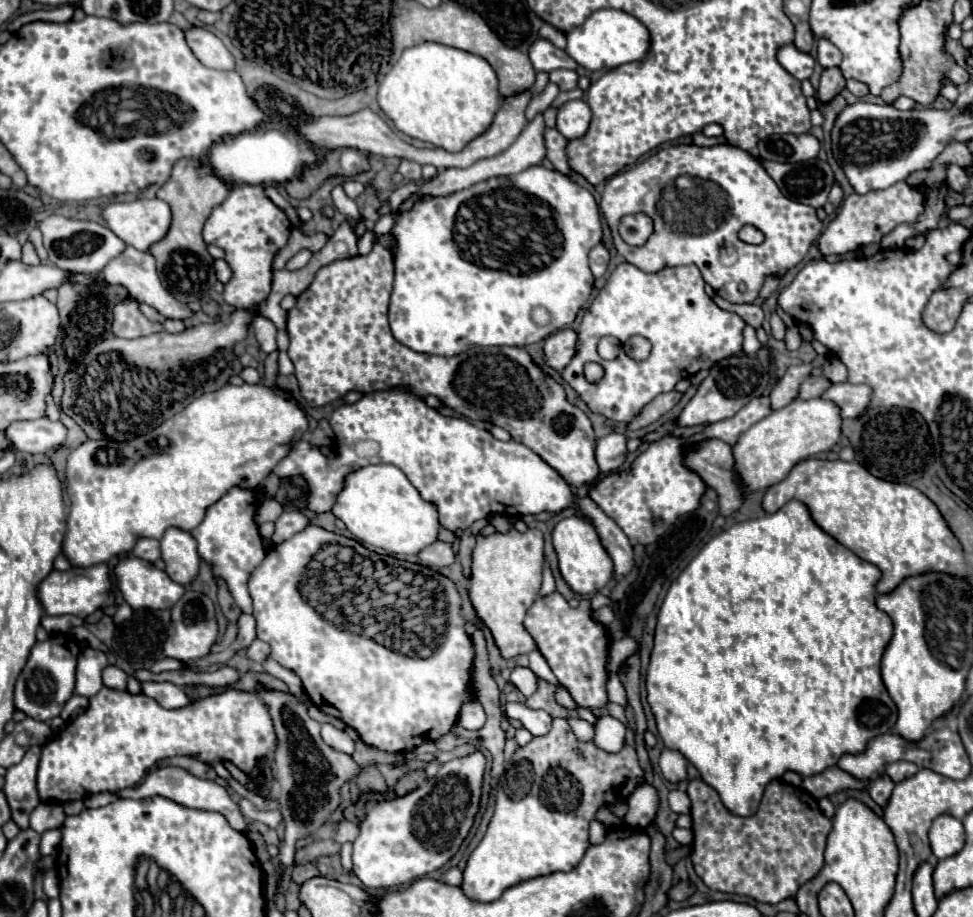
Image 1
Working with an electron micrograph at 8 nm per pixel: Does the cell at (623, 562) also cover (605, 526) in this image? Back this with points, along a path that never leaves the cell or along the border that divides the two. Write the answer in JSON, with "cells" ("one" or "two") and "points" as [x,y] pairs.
{"cells":"one","points":[[618,553]]}

